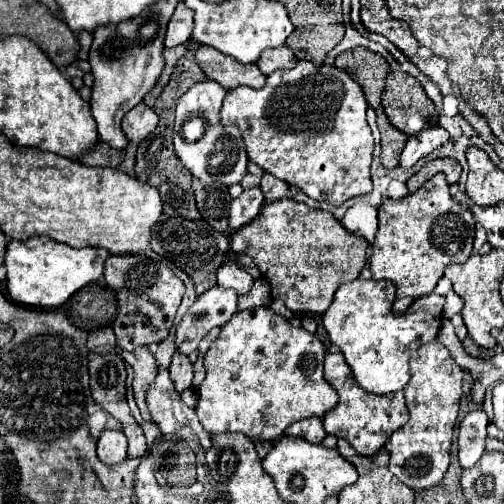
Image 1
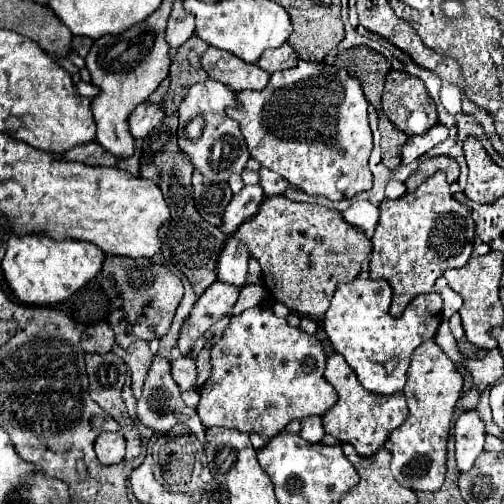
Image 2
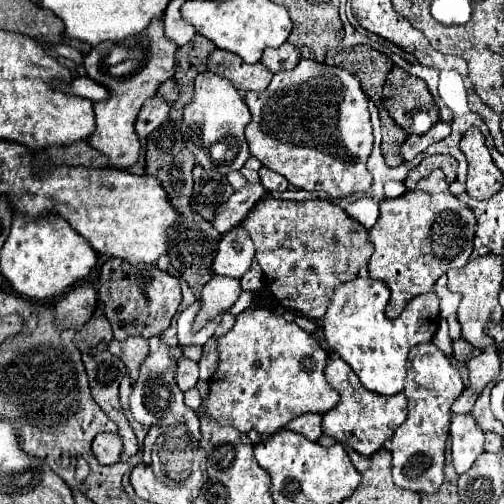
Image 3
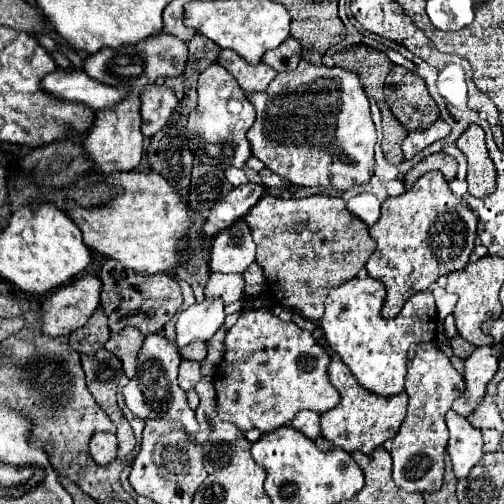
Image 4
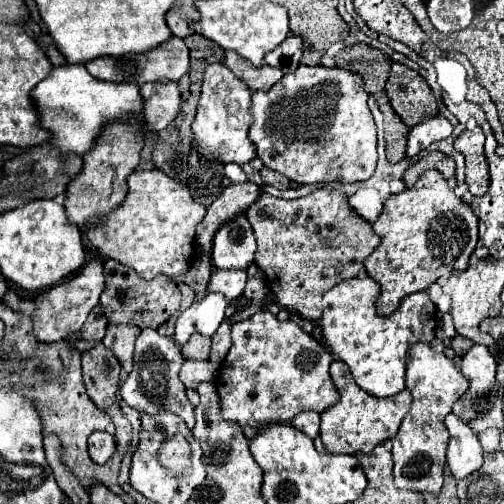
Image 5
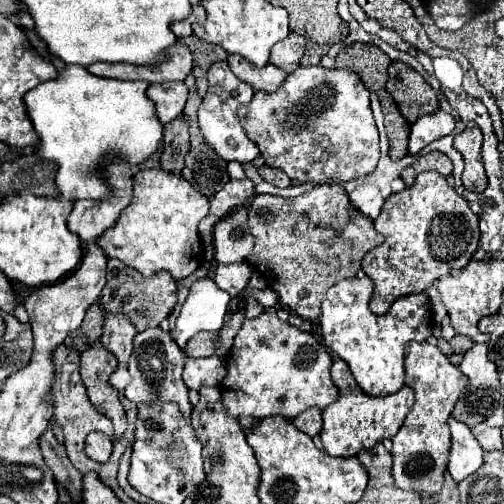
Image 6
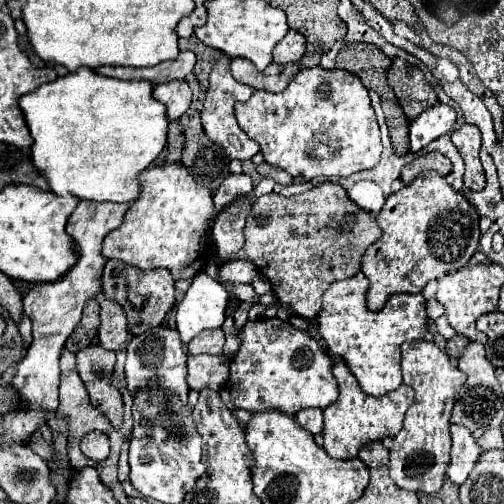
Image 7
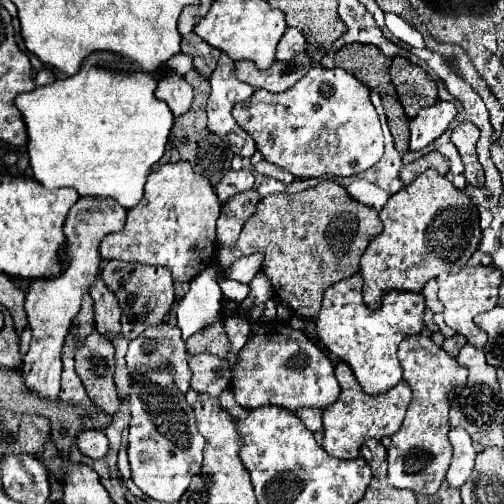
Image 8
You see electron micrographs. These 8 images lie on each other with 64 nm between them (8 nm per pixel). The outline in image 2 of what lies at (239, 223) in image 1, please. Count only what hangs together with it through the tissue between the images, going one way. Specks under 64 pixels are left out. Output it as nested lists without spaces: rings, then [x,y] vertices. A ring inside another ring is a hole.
[[[256,184],[256,186],[244,186],[228,204],[226,212],[224,212],[224,226],[220,226],[220,230],[230,236],[238,230],[240,224],[244,224],[248,218],[252,218],[260,204],[264,200],[264,190]]]

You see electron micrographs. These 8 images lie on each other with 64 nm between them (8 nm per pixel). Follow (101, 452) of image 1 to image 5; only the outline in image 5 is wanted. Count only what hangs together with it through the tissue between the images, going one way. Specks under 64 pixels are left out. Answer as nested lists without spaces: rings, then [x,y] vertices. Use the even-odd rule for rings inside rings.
[[[94,432],[88,438],[88,452],[96,464],[106,464],[116,452],[116,440],[108,432]]]

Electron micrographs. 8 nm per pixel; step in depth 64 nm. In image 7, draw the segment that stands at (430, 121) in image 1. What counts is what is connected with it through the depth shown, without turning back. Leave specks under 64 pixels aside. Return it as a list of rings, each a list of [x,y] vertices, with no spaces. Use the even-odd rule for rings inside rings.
[[[394,58],[388,68],[388,84],[408,120],[418,118],[426,108],[432,108],[438,102],[434,88],[426,82],[420,68],[414,68],[400,58]]]

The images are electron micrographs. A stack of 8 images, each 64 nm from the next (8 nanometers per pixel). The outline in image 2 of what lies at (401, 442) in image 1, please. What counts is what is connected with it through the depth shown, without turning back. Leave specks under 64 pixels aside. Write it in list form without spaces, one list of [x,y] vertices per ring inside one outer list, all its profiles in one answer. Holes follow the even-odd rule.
[[[428,340],[414,350],[404,394],[406,394],[410,414],[406,422],[390,434],[390,442],[392,442],[390,470],[402,486],[408,486],[412,490],[434,492],[444,482],[450,424],[454,418],[456,400],[462,394],[460,372],[434,340]]]

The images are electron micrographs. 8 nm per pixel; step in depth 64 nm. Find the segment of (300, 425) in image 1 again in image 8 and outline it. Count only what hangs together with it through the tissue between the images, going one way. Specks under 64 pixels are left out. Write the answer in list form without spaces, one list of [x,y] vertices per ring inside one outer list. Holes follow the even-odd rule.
[[[300,408],[300,410],[296,410],[296,416],[304,422],[304,426],[308,430],[322,428],[322,410],[320,408]]]

